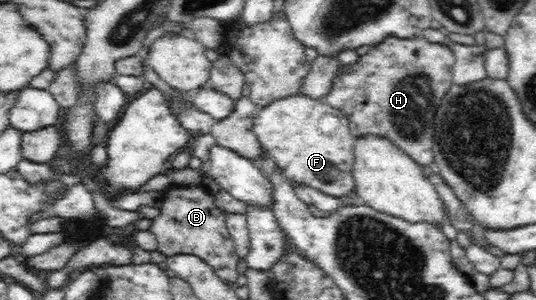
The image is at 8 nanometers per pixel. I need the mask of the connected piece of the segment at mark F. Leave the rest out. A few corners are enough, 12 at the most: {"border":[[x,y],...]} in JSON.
{"border":[[299,93],[259,108],[252,129],[293,183],[355,192],[342,111]]}

